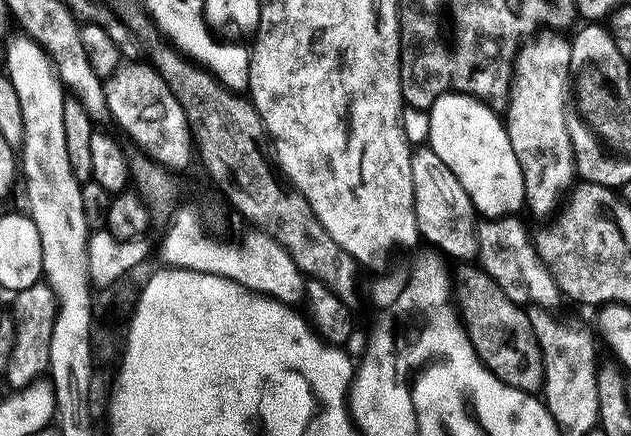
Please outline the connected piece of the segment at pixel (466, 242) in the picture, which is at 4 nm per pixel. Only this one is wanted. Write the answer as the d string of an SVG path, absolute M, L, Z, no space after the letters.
M428 147L413 149L411 159L411 183L413 184L413 206L417 216L417 231L422 238L431 241L436 250L446 258L457 263L469 263L477 255L477 223L475 212L467 191L463 191L463 183Z

